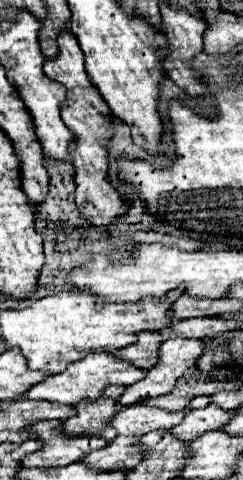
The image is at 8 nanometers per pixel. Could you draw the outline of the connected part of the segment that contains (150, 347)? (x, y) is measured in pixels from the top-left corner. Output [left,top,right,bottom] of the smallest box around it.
[115,333,165,369]

